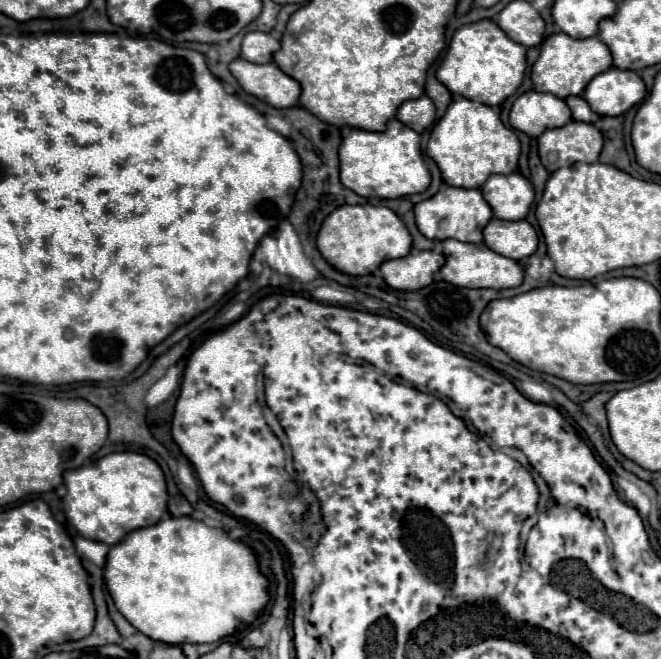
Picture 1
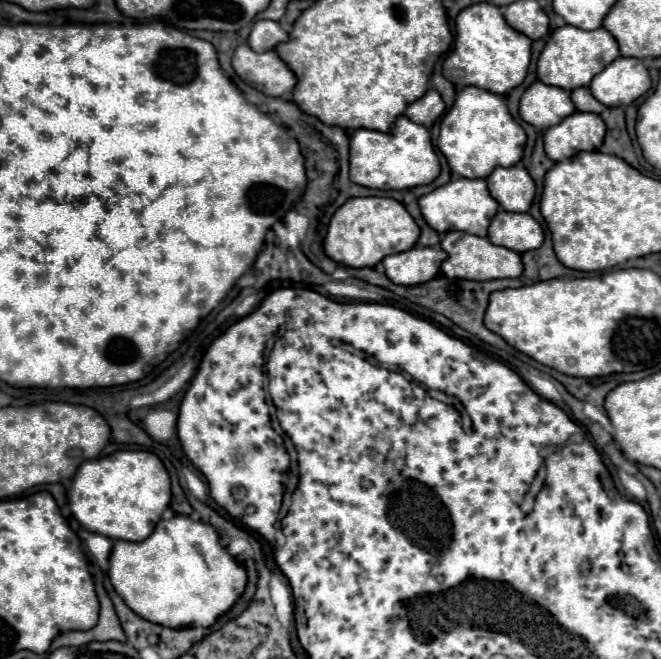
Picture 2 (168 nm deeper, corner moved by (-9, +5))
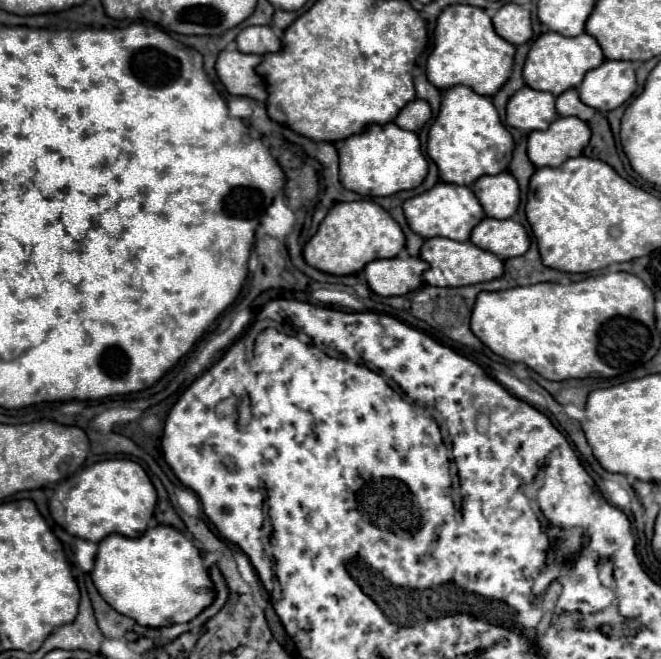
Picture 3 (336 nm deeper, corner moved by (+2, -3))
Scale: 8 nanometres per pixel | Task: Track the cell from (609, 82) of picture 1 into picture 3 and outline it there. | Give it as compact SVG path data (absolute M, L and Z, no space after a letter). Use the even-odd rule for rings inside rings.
M605 60L601 66L589 70L577 92L585 104L595 110L609 112L627 102L637 90L633 62Z

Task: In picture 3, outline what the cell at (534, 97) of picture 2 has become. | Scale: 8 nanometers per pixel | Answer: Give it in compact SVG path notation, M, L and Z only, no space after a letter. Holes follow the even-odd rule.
M523 86L507 102L505 122L513 128L525 132L545 130L555 118L555 96L551 92L539 92L529 86Z

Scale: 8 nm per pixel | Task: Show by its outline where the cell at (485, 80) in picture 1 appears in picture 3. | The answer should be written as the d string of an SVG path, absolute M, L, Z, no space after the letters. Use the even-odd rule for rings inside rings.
M455 4L443 8L433 30L433 50L427 58L427 78L439 90L467 84L477 94L493 96L511 76L515 46L501 40L483 8Z

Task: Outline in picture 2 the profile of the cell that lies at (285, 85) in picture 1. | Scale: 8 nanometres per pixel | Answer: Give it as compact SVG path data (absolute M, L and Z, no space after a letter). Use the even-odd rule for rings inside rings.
M240 44L234 52L232 66L236 74L266 96L290 96L296 86L294 72L272 52L252 52L248 44Z

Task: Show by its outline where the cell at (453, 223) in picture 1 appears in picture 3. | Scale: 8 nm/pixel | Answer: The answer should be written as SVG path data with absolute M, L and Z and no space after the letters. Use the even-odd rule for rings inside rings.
M437 182L431 190L413 196L403 202L405 218L409 228L419 234L421 238L451 238L457 242L465 242L469 238L469 232L483 220L483 208L469 186L457 186L447 182Z

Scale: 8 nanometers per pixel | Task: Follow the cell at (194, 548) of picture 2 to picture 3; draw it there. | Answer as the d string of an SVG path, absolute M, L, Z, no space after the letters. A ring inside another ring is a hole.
M155 526L139 538L121 534L105 536L99 542L91 578L109 606L151 628L189 622L215 598L197 546L171 526Z

